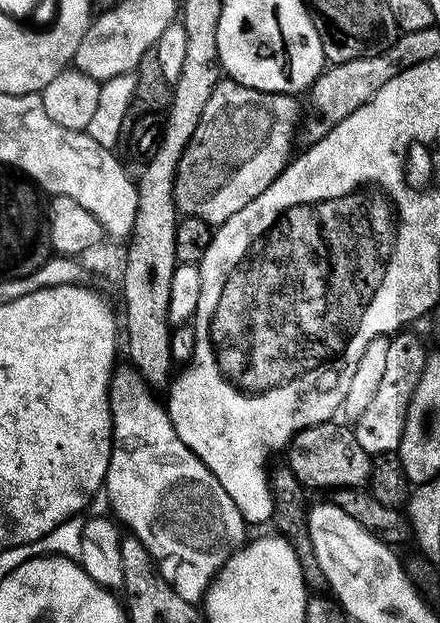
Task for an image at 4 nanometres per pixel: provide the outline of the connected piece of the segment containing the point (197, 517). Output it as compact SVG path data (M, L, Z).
M132 366L124 367L118 367L109 381L113 449L103 496L113 507L112 515L129 527L153 557L165 583L193 606L204 597L225 561L246 543L247 525L204 462L177 437L166 405L153 398Z

